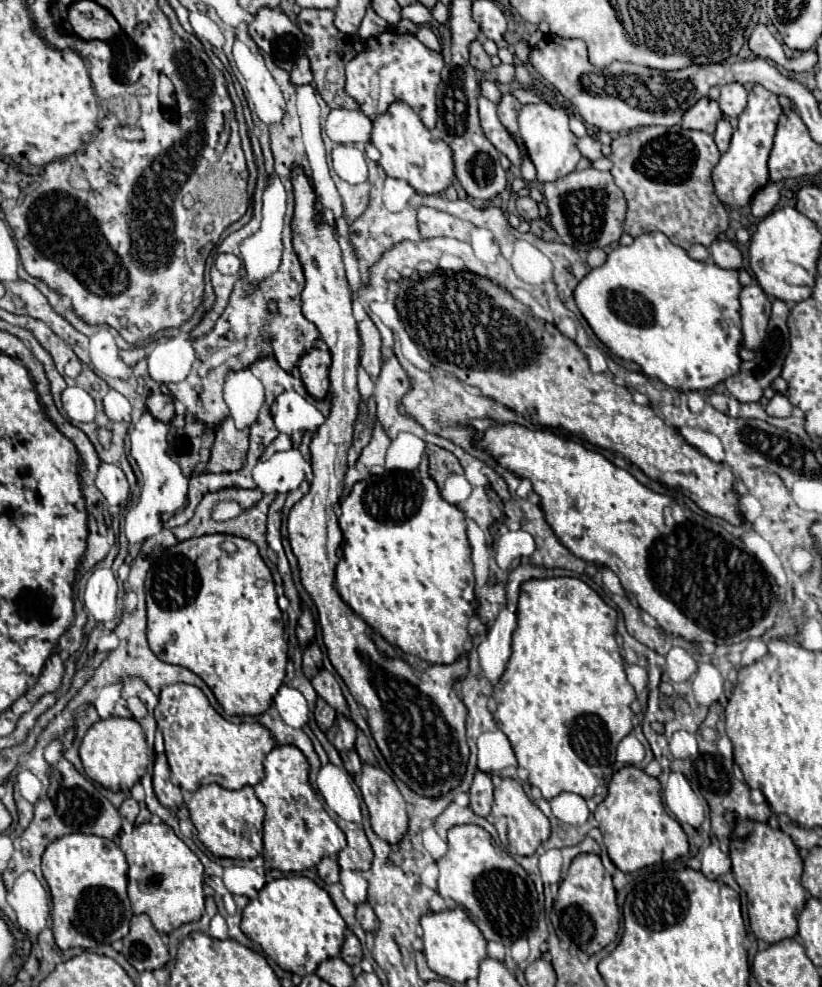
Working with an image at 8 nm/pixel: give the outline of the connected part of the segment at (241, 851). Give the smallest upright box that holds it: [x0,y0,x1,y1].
[189,785,265,859]

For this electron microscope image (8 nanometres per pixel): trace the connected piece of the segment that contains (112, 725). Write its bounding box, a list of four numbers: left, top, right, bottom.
[79,717,147,793]

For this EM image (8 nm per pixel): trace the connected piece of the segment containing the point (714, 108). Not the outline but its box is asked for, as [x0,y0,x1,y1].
[681,97,723,133]

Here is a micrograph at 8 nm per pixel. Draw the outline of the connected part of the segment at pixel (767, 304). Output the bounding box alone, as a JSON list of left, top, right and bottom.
[741,285,771,351]

